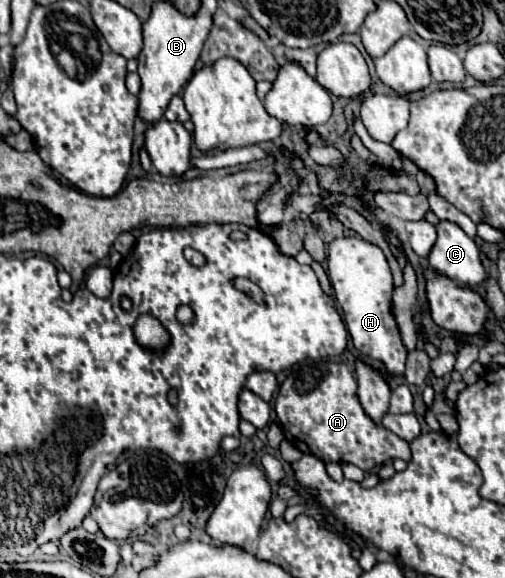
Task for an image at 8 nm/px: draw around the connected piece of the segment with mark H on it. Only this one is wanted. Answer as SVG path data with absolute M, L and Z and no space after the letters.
M361 236L335 238L329 244L327 268L331 286L335 290L335 300L343 312L345 328L353 338L355 348L373 364L385 368L385 372L403 374L407 350L401 342L399 328L391 312L391 296L395 286L383 250Z

